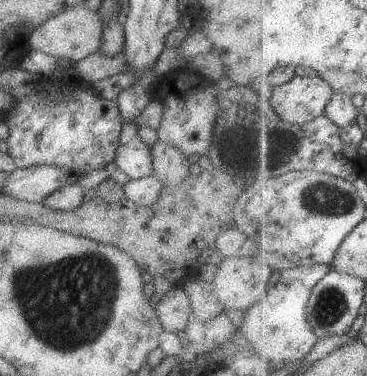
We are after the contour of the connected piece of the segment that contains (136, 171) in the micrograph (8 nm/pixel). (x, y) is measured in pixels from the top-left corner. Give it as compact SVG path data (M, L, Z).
M133 122L123 123L114 161L130 180L154 175L150 147L141 140L138 126Z

